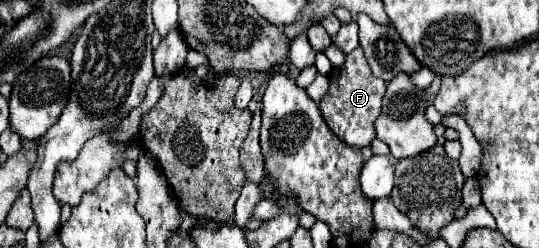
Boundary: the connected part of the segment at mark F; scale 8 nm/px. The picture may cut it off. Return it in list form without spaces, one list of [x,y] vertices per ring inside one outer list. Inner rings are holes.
[[[356,47],[352,53],[348,53],[346,63],[332,71],[330,89],[328,89],[328,93],[324,95],[324,99],[320,101],[318,107],[320,107],[320,113],[326,119],[328,127],[334,131],[334,135],[338,139],[348,143],[350,147],[362,149],[362,147],[370,145],[372,139],[376,137],[374,121],[380,115],[384,91],[386,91],[384,81],[378,81],[372,75],[362,49]]]

